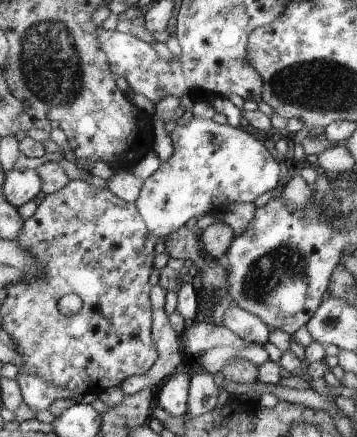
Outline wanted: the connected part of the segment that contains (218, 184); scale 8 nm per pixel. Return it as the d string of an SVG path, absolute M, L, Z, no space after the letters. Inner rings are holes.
M192 116L190 122L170 132L173 154L147 180L144 180L135 206L149 231L163 238L185 226L191 218L207 212L220 212L235 202L253 203L257 196L277 188L278 158L267 150L267 142L257 140L246 130L213 119Z

